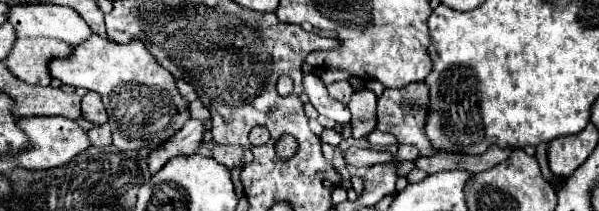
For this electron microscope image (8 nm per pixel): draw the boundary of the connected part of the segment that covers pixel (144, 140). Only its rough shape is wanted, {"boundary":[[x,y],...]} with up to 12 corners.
{"boundary":[[90,35],[48,63],[96,91],[114,145],[154,149],[190,119],[140,39]]}

